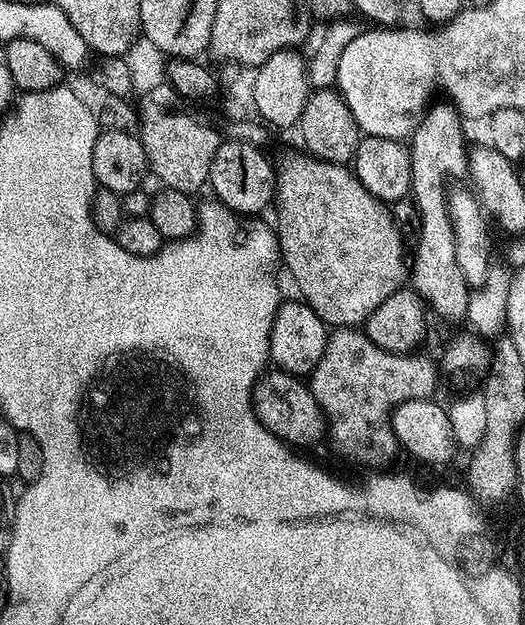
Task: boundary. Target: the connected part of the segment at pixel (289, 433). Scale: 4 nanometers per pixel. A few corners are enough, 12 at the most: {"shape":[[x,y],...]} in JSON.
{"shape":[[261,376],[260,422],[292,447],[316,445],[328,416],[301,378]]}

